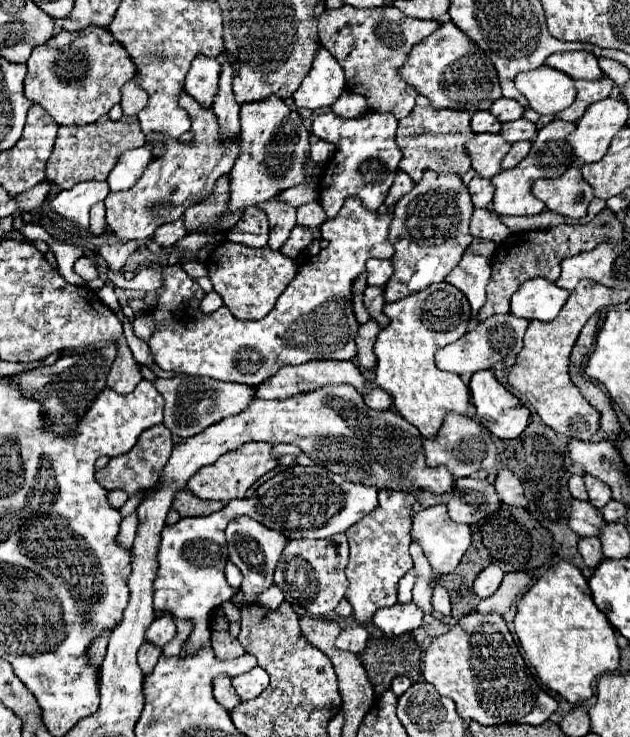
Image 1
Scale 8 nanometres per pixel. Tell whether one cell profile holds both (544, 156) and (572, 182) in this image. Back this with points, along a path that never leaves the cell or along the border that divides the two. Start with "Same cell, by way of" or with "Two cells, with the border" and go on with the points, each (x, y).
Two cells, with the border (546, 209), (546, 204), (534, 196), (532, 186), (541, 179), (559, 178), (564, 175), (564, 172), (568, 171), (568, 168), (576, 165)

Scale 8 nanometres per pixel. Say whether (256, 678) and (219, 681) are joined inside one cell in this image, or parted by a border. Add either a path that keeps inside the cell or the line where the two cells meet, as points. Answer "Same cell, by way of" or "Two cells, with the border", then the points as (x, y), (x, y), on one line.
Two cells, with the border (231, 677), (231, 683), (234, 687), (234, 690), (236, 691), (237, 699), (239, 699), (239, 701), (241, 702)

